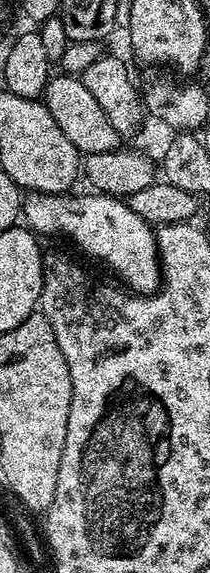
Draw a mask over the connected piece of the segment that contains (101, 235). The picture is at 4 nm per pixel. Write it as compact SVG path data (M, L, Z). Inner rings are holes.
M96 191L77 192L30 192L23 201L24 224L34 234L58 233L59 236L74 241L87 256L114 269L134 294L148 295L157 292L161 288L163 274L154 226L137 215L129 206L128 200L108 197L106 193Z

